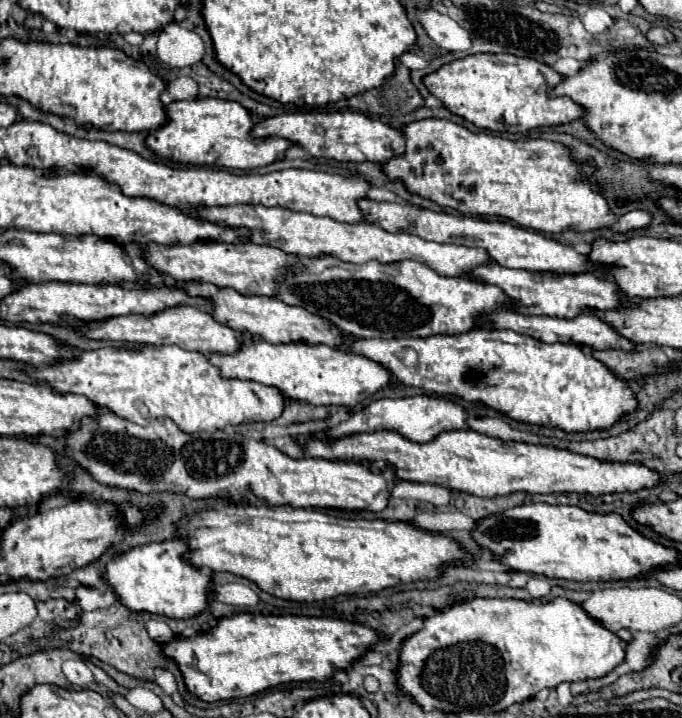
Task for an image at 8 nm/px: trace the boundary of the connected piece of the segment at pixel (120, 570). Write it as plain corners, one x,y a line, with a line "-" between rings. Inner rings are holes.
182,539
138,545
126,553
114,555
106,563
102,577
108,581
120,603
130,611
148,611
176,619
194,617
208,605
210,573
182,561
184,551
186,543

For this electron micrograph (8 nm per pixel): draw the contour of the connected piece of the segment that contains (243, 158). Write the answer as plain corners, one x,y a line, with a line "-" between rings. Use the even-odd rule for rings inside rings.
192,99
192,101
172,101
166,109
166,123
148,133
146,147
160,159
170,159
182,165
208,165
226,169
256,169
264,167
282,157
282,153
292,145
282,137
254,139
250,135
252,117
250,113
224,99

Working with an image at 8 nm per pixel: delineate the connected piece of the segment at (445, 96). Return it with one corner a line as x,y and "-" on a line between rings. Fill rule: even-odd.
468,55
442,65
438,71
426,75
424,85
444,103
448,111
464,117
480,129
524,133
536,127
550,127
570,123
582,117
582,107
568,97
550,99
548,93
562,77
548,65
516,55

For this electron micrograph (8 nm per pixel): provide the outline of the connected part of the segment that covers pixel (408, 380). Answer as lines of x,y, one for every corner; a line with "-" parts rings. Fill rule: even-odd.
472,329
458,335
432,335
424,339
356,337
354,343
344,341
344,347
380,363
402,385
486,403
516,421
560,427
568,433
606,429
636,407
630,385
612,375
590,351
572,343
548,345
508,329
-
406,351
416,353
412,363
404,361

